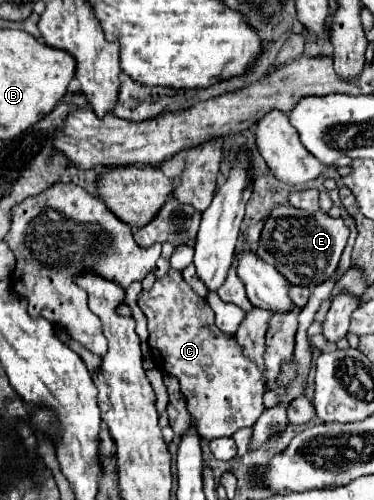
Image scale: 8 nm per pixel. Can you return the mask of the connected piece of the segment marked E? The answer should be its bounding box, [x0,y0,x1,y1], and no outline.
[257,205,349,287]

